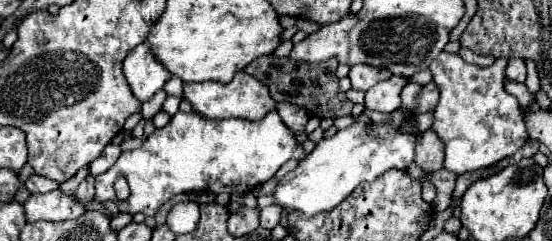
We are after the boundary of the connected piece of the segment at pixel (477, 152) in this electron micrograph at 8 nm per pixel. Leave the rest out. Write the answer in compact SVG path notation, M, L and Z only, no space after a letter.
M442 52L430 64L432 80L438 84L440 100L434 108L432 130L444 142L444 170L456 176L476 172L512 156L528 140L524 112L518 98L504 90L504 68L508 60L496 60L488 68L466 64L458 54Z

